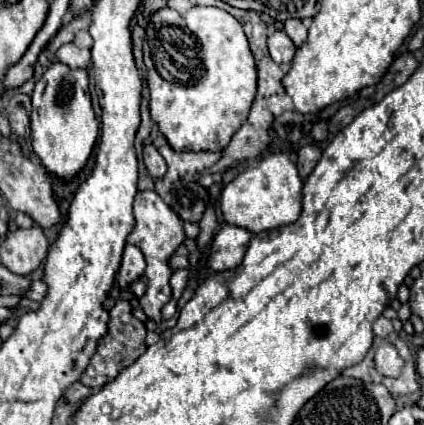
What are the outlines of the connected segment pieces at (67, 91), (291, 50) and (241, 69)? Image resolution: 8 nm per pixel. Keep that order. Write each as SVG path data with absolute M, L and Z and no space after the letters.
M64 63L50 65L34 87L32 107L34 117L30 121L28 151L40 159L48 175L64 183L72 181L88 163L100 131L100 123L90 103L88 73L82 69L70 69Z
M276 31L272 37L268 37L268 51L270 51L270 57L282 65L282 63L290 63L294 53L296 53L296 47L292 43L292 39L284 33L284 31Z
M164 7L150 17L142 51L148 69L146 83L150 89L150 115L170 147L176 151L224 149L238 127L246 121L256 95L256 65L242 25L218 7L190 7L184 13Z

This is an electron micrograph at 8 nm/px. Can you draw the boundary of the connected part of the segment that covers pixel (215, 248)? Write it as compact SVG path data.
M222 225L222 229L216 233L216 237L210 243L208 267L212 271L236 269L242 263L242 257L246 253L250 239L252 239L252 233L246 229Z

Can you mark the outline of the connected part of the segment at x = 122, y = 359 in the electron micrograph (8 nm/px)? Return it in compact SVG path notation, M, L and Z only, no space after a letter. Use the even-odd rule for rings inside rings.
M118 299L116 305L114 305L112 311L110 311L108 333L98 341L96 353L92 355L90 365L88 365L88 369L84 371L84 375L82 375L80 381L82 381L86 387L92 387L92 389L98 391L98 389L104 387L110 379L114 379L122 369L130 367L144 351L146 351L146 327L144 327L142 321L138 321L138 319L132 315L132 305L130 305L130 301Z

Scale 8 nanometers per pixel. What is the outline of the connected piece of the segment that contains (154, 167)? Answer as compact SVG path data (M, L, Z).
M146 145L142 157L144 157L144 165L152 177L162 177L166 173L166 161L162 159L162 155L158 153L158 149L154 145Z

